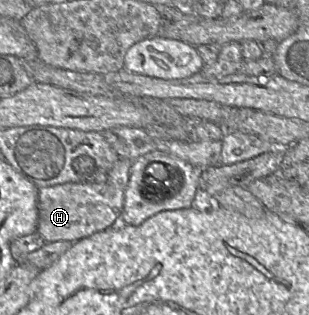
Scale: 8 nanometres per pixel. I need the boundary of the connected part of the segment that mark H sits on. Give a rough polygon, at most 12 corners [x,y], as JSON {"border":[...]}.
{"border":[[133,161],[98,183],[38,188],[45,243],[119,223]]}

